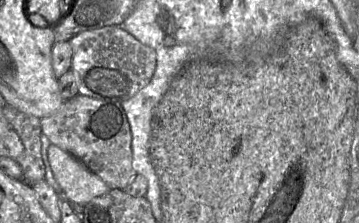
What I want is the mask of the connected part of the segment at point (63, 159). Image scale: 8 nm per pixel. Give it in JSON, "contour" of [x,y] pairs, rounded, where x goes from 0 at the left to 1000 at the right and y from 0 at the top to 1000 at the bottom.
{"contour":[[[156,650],[134,664],[134,717],[150,794],[195,906],[231,924],[309,843],[226,722]]]}

